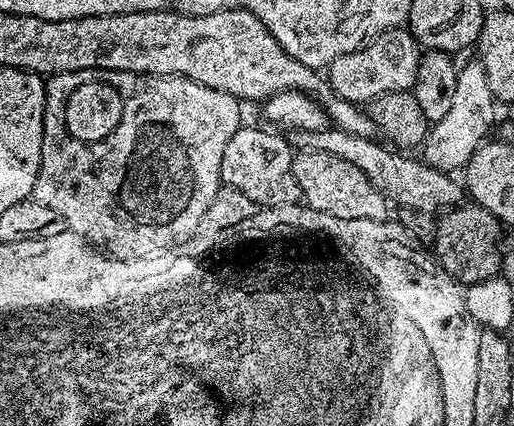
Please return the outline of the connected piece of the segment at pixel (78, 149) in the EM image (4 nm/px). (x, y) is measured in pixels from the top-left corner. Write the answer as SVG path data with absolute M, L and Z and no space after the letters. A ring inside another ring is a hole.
M108 69L51 75L45 84L42 167L38 170L33 199L40 201L40 205L56 209L56 213L64 217L69 230L116 259L142 260L189 244L199 234L200 221L204 221L204 213L208 213L208 205L212 205L212 197L216 197L222 183L220 161L224 157L224 145L228 145L232 133L243 126L239 100L233 99L226 91L208 89L208 85L184 77L137 75L131 71ZM84 81L112 89L120 101L122 113L120 121L110 131L101 131L88 145L62 129L62 105L64 101L72 101L68 93L72 93L74 87L84 85Z

